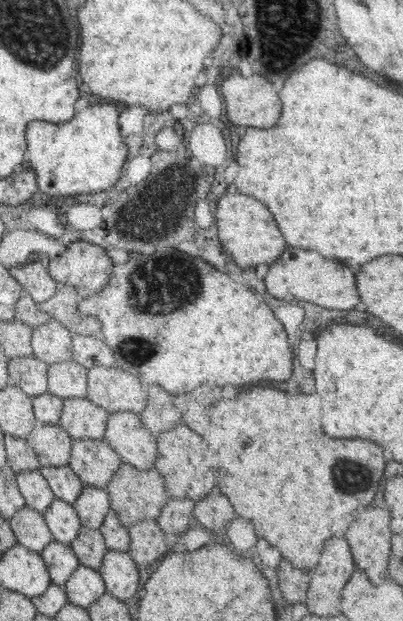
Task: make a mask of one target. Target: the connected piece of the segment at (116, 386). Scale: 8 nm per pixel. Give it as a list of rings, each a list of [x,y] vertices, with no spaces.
[[[117,364],[111,367],[91,367],[87,381],[87,399],[105,408],[110,414],[119,411],[140,413],[146,408],[147,387],[134,374]]]

